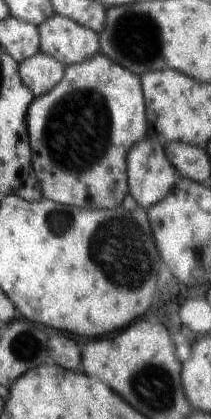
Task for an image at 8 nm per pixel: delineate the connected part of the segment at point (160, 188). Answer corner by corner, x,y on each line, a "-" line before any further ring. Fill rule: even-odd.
152,133
130,149
126,156
127,184
129,193
137,201
140,208
147,210
158,201
163,200
167,193
171,191
171,187
175,184
178,177
177,171
172,167
171,162
165,157
163,150
163,142
158,136
-
162,145
162,147
160,147

